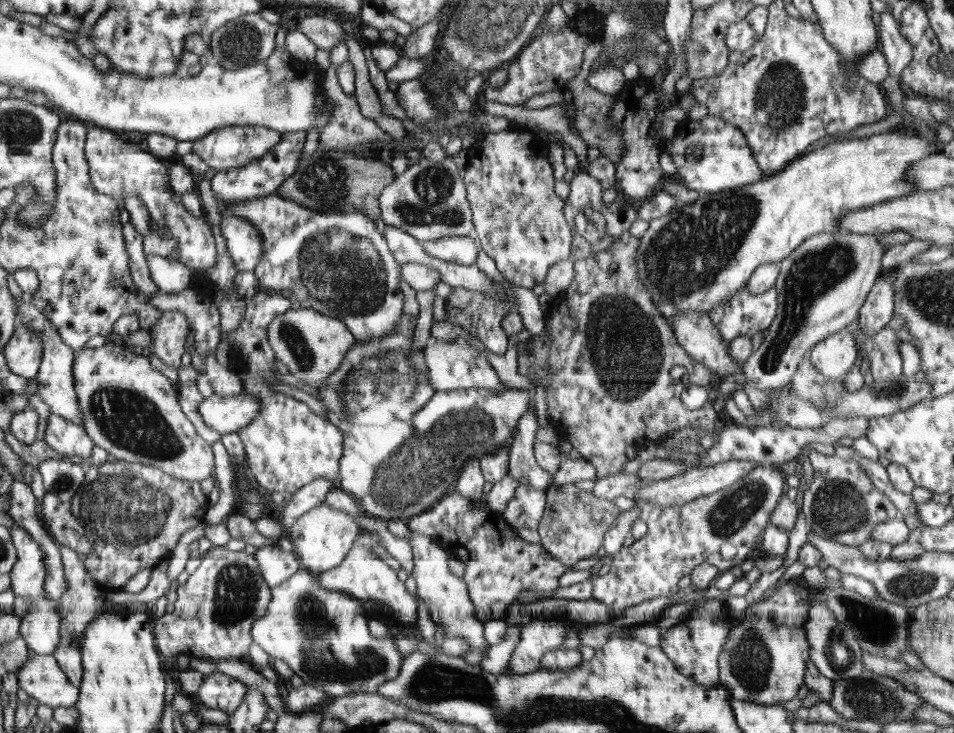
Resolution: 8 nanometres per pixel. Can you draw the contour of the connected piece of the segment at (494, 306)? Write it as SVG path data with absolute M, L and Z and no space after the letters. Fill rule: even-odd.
M453 287L450 300L446 302L446 319L480 339L489 351L499 356L505 356L509 348L509 338L506 336L506 332L502 330L500 323L504 317L512 312L512 307L514 307L512 302L500 302L500 300L496 302L494 298L490 300L490 298L482 296L480 292L470 292L464 288Z

